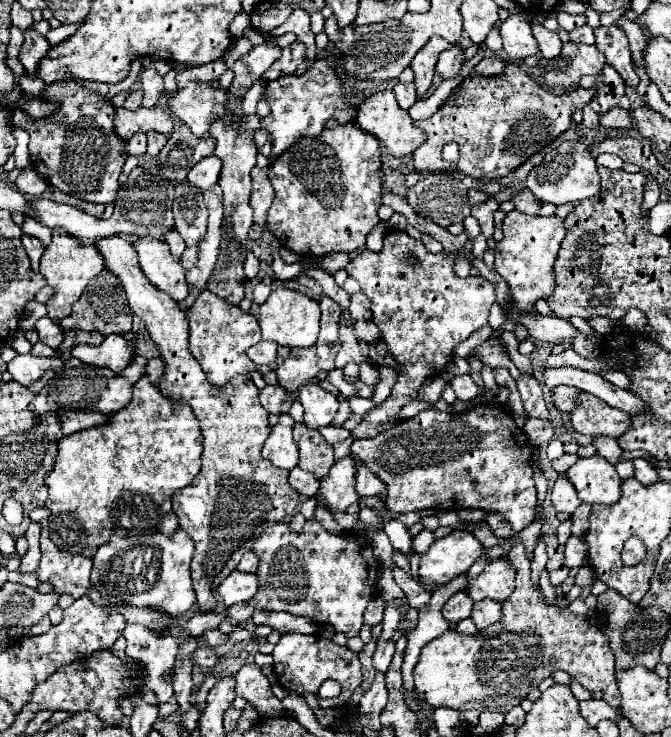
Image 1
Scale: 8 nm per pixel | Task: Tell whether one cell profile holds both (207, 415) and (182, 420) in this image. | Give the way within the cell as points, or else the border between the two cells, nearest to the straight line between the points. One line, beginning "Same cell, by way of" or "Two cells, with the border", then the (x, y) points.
Two cells, with the border (158, 389), (166, 397), (177, 400), (181, 404), (189, 405), (193, 416), (199, 421), (200, 429), (202, 430), (204, 450), (201, 457)

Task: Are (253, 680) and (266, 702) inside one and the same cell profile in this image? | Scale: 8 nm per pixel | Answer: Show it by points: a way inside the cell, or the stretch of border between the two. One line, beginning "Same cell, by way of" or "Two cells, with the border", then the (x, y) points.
Same cell, by way of (254, 696)

